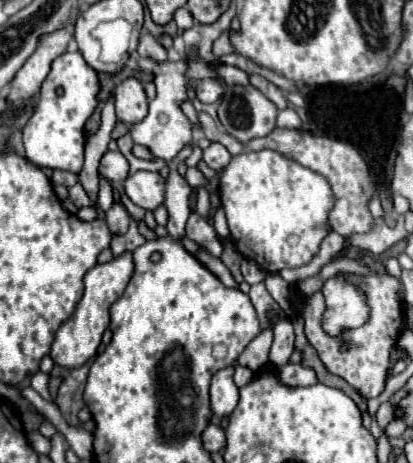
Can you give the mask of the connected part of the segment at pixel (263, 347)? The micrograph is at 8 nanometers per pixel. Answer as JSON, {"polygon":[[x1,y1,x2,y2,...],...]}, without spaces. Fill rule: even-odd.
{"polygon":[[262,330,240,354,238,364,250,368,252,372,258,372,268,362,268,352,272,346,272,330]]}

